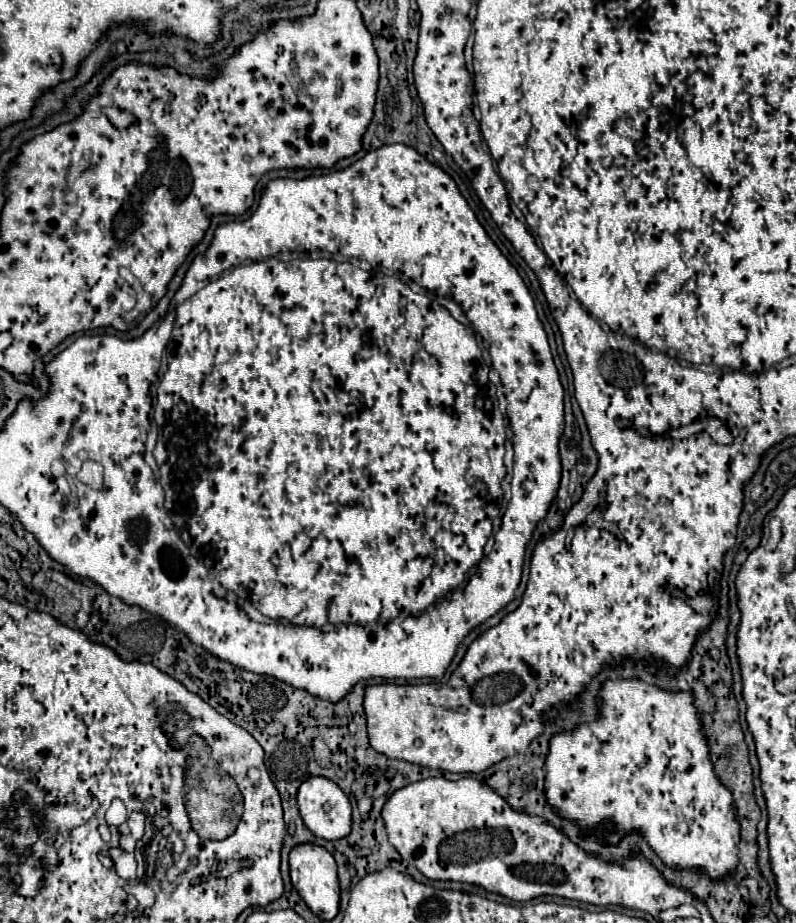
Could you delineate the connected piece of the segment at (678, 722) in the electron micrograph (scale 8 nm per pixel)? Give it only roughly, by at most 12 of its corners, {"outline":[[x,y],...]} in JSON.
{"outline":[[607,680],[553,734],[547,804],[669,868],[739,864],[691,692]]}

